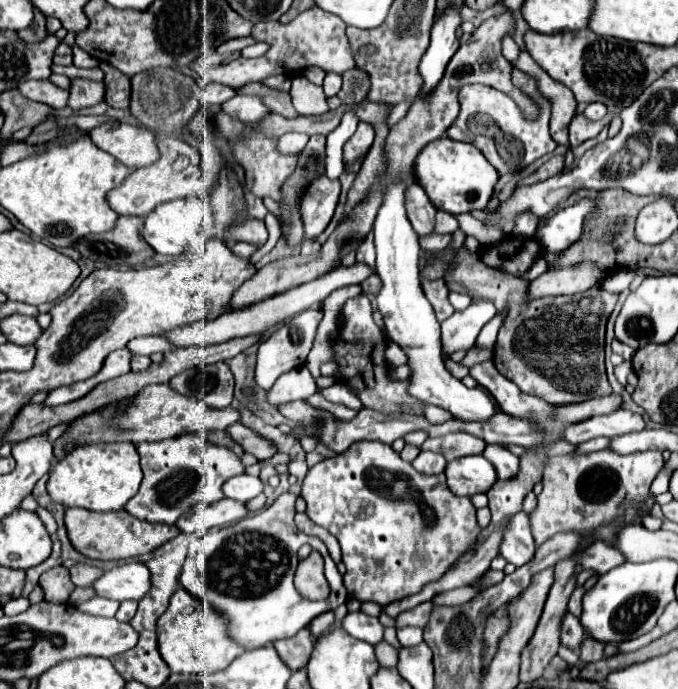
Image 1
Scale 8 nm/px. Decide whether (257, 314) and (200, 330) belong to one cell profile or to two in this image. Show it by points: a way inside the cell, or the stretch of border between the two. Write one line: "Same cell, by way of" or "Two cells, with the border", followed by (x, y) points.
Same cell, by way of (228, 324)

